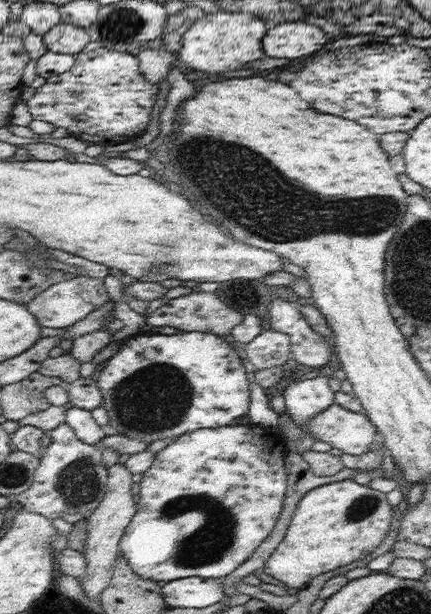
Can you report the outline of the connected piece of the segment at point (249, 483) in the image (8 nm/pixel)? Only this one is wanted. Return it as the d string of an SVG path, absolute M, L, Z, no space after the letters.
M233 423L214 429L204 428L186 432L184 435L178 436L174 443L170 443L170 445L156 453L150 469L143 473L142 481L137 485L140 501L136 505L134 518L120 538L121 556L128 561L133 572L143 578L165 583L175 579L182 579L185 575L222 578L238 569L240 565L243 565L262 542L270 536L284 508L288 480L285 468L285 456L287 455L288 447L284 436L284 433L275 426Z

